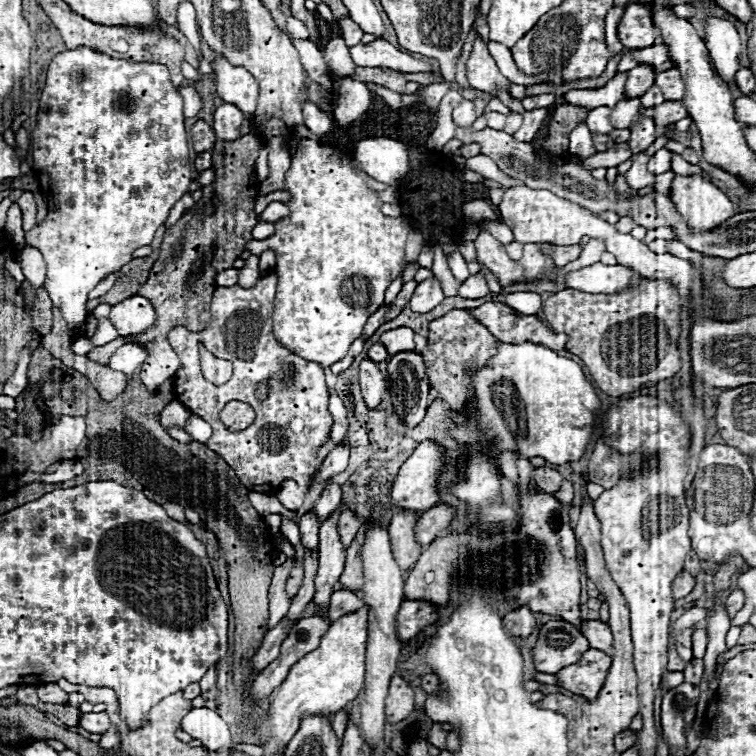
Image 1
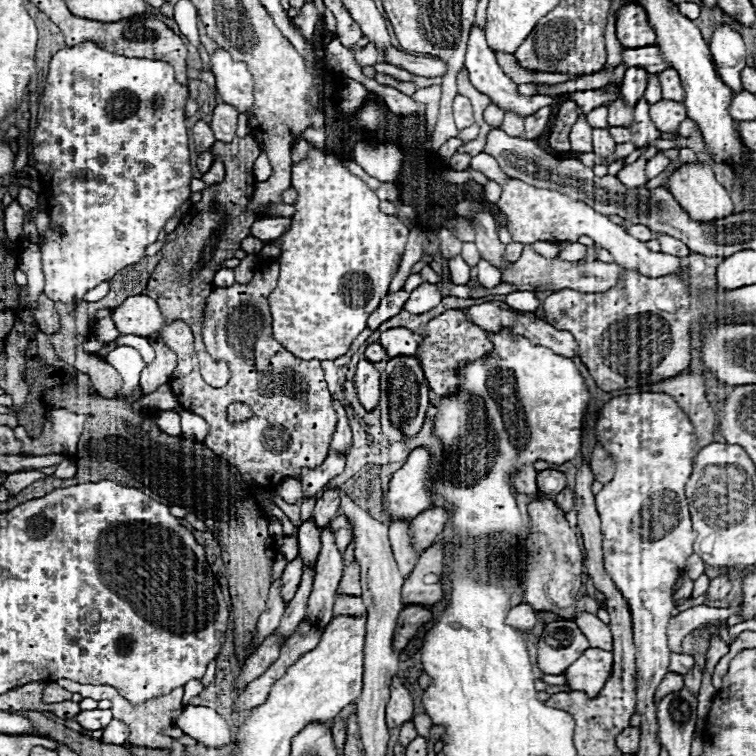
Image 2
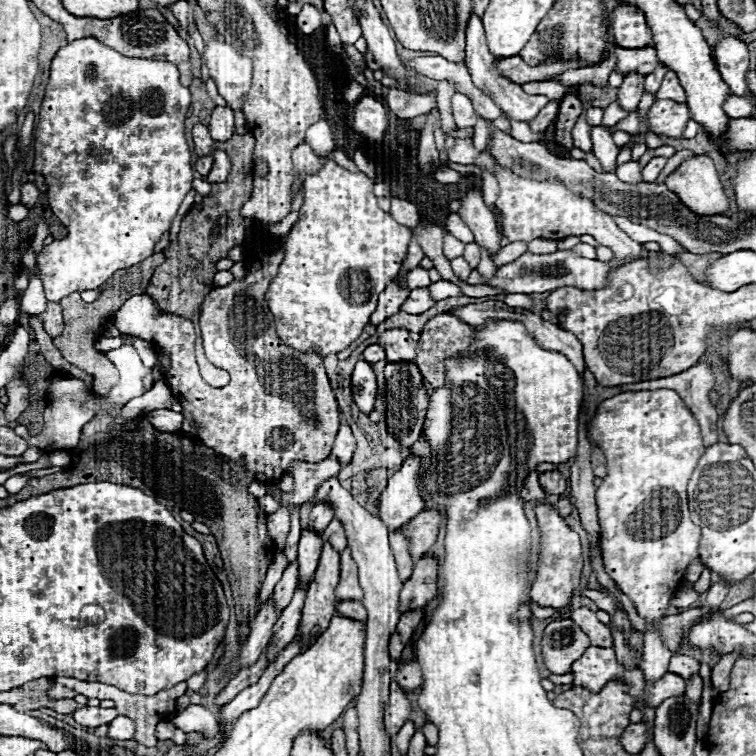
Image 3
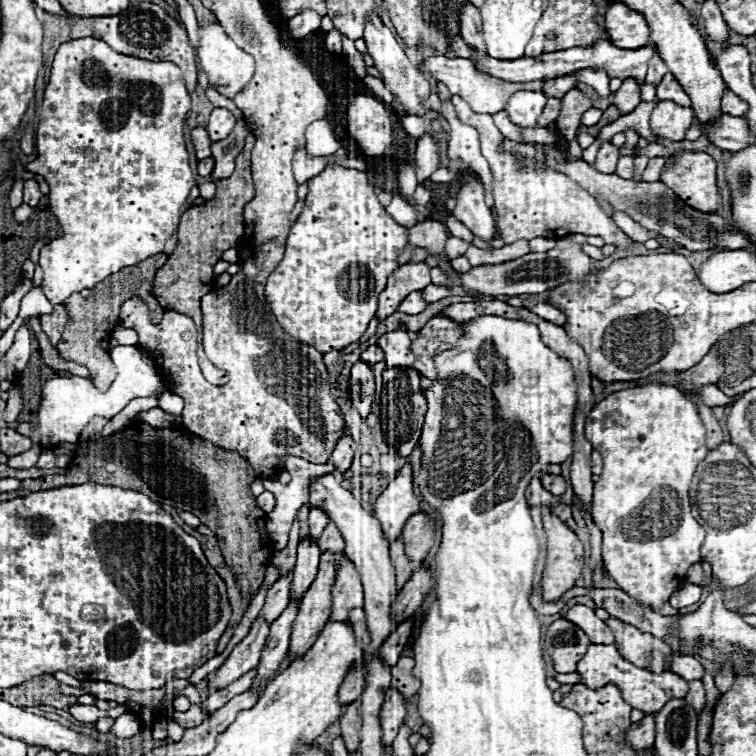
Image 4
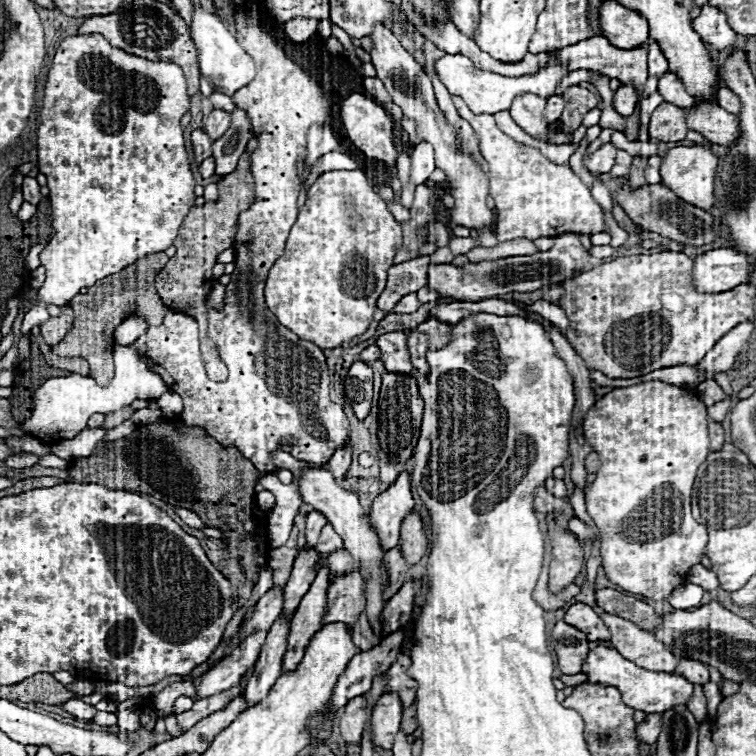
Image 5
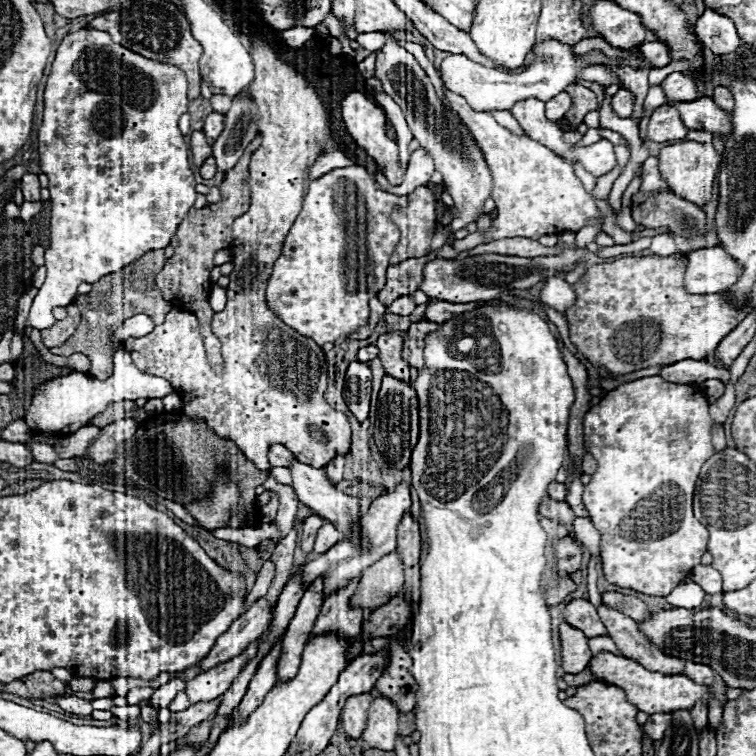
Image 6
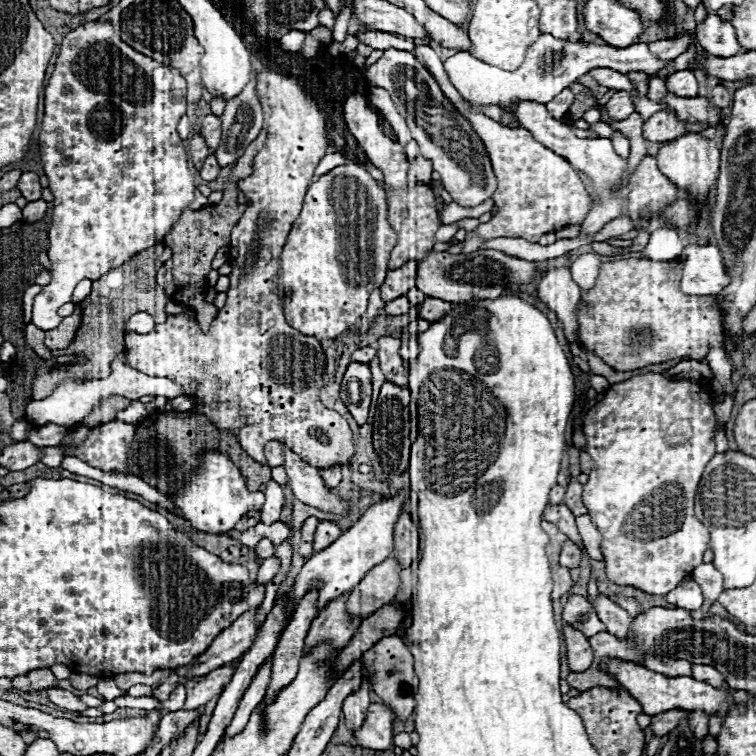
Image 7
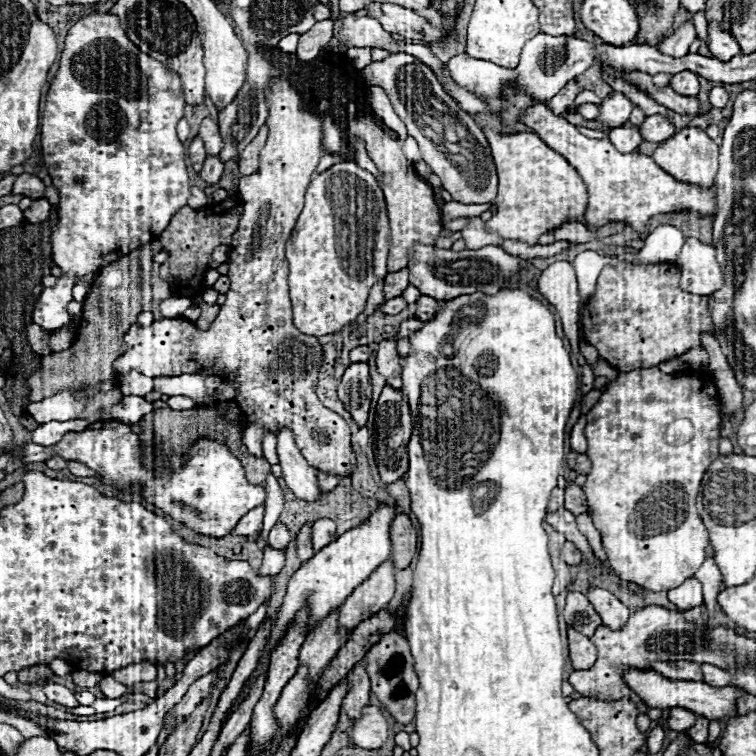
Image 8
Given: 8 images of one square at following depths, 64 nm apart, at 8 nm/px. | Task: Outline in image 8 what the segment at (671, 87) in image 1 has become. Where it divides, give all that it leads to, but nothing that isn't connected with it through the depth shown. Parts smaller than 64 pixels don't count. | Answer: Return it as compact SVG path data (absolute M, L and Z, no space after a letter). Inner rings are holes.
M690 70L678 72L678 74L672 76L670 86L682 96L696 96L698 94L698 76Z

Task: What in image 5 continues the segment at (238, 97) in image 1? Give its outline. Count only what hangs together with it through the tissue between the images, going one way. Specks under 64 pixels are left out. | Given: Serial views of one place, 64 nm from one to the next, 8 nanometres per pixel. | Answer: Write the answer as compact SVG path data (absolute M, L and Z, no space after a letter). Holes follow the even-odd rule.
M194 2L194 16L192 16L192 40L196 42L200 56L200 72L202 76L214 86L214 92L222 92L228 96L234 96L240 88L250 84L254 78L254 62L252 58L244 52L244 48L236 42L236 38L228 32L228 28L222 24L222 20L204 10L198 2Z

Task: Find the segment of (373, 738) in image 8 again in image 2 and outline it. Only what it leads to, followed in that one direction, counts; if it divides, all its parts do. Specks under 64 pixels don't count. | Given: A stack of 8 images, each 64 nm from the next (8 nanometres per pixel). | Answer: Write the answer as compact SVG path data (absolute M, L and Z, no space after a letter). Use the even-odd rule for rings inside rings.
M394 678L390 684L390 702L386 706L386 724L388 728L398 728L404 722L412 720L412 696L408 688L400 682L400 678Z

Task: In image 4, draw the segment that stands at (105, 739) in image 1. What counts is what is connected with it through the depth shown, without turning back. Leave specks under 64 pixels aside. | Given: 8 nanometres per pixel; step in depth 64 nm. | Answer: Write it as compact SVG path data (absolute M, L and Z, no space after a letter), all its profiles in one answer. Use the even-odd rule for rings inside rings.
M124 712L124 714L120 714L120 716L116 718L116 722L114 722L114 726L112 726L112 732L114 732L116 738L120 738L120 740L130 738L130 736L134 736L134 734L140 732L140 720L138 720L134 714Z

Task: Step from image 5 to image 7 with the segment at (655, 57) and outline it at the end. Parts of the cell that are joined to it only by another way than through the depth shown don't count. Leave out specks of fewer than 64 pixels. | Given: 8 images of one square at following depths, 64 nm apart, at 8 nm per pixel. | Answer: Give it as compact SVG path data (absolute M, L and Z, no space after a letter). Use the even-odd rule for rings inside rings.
M682 32L678 38L650 42L648 48L650 48L656 56L662 56L662 60L674 60L674 58L678 58L680 54L684 54L692 42L694 42L694 34L692 34L692 32Z

